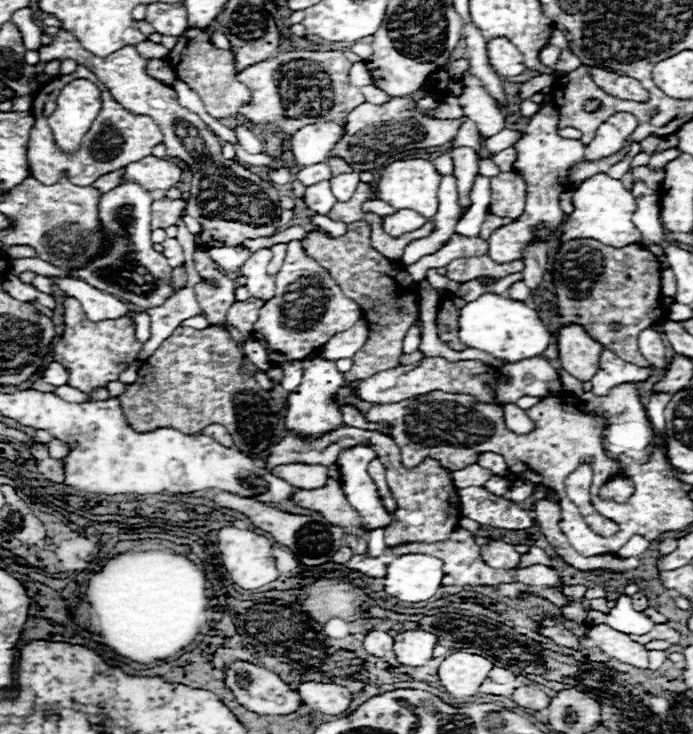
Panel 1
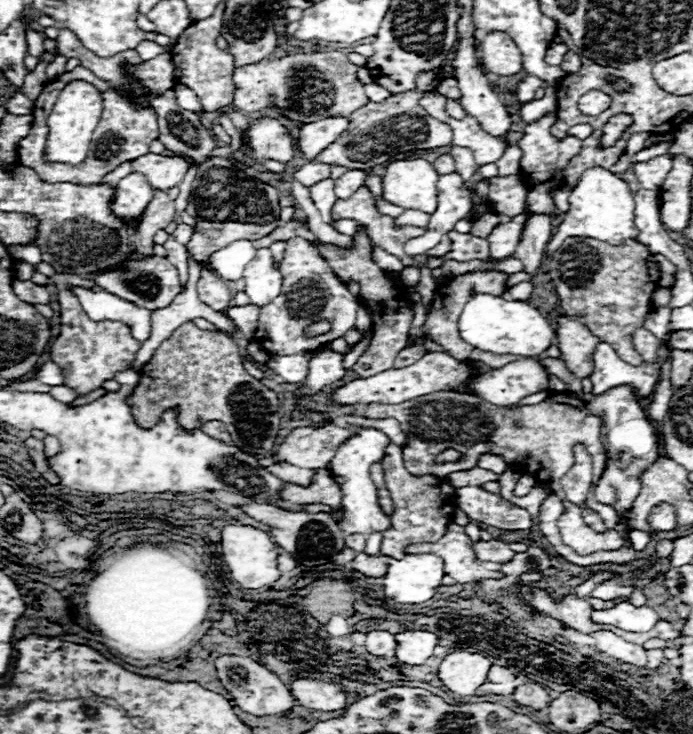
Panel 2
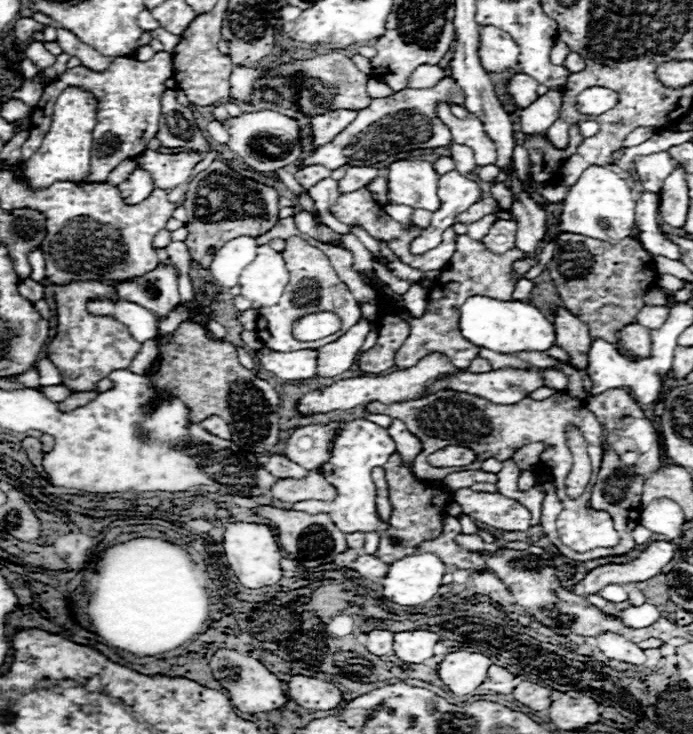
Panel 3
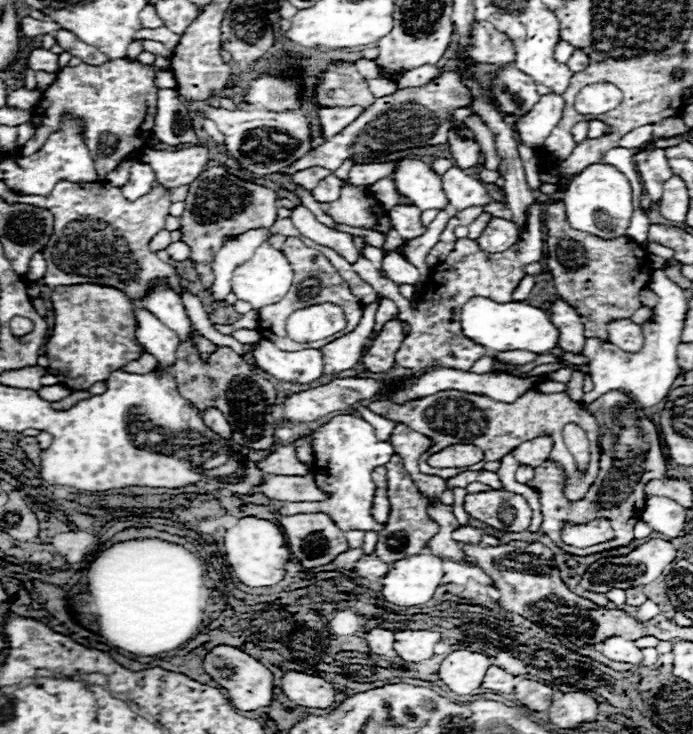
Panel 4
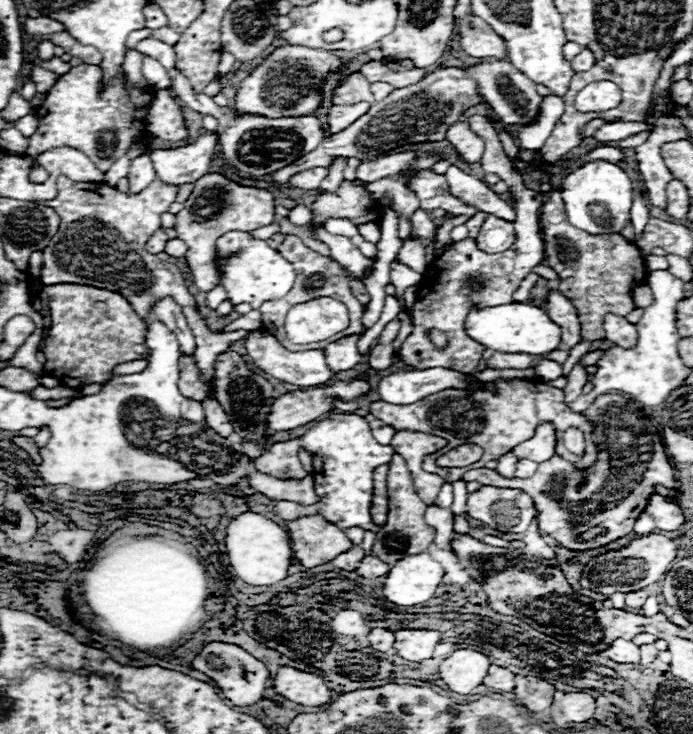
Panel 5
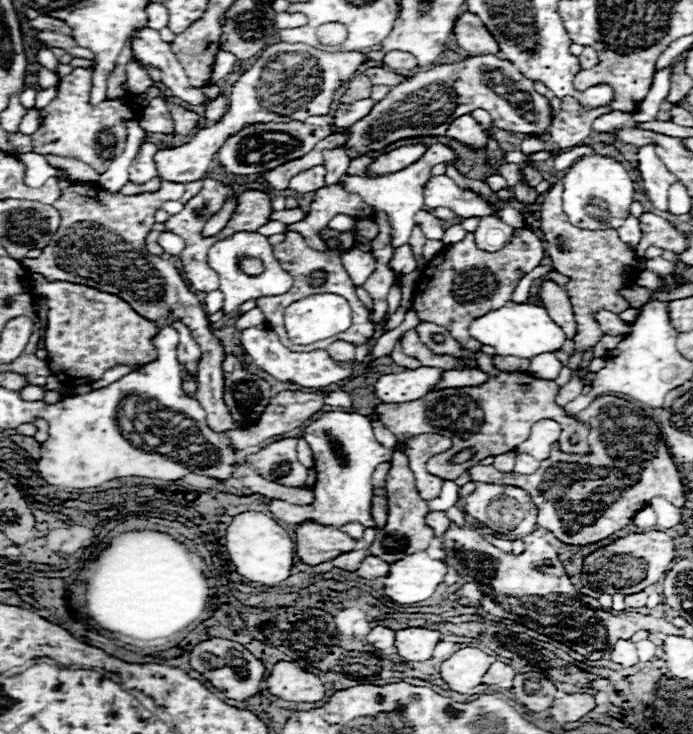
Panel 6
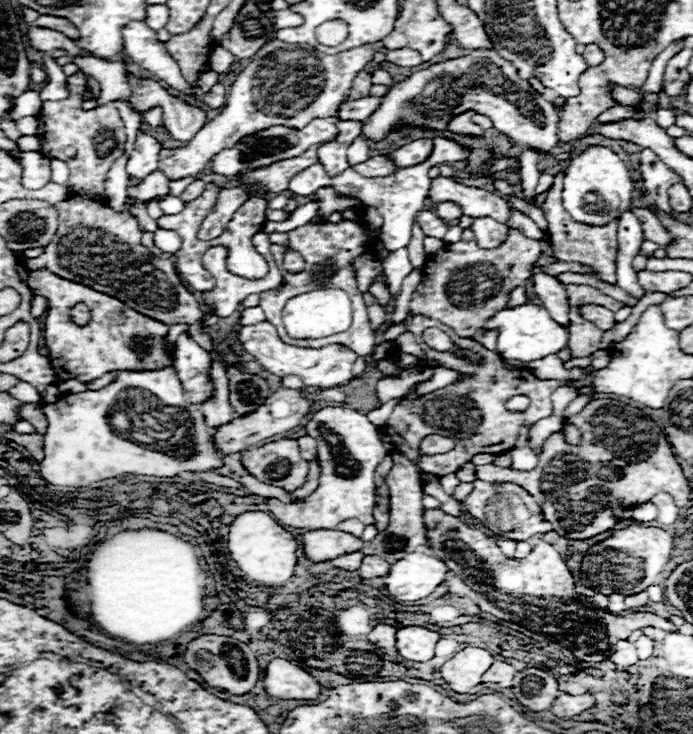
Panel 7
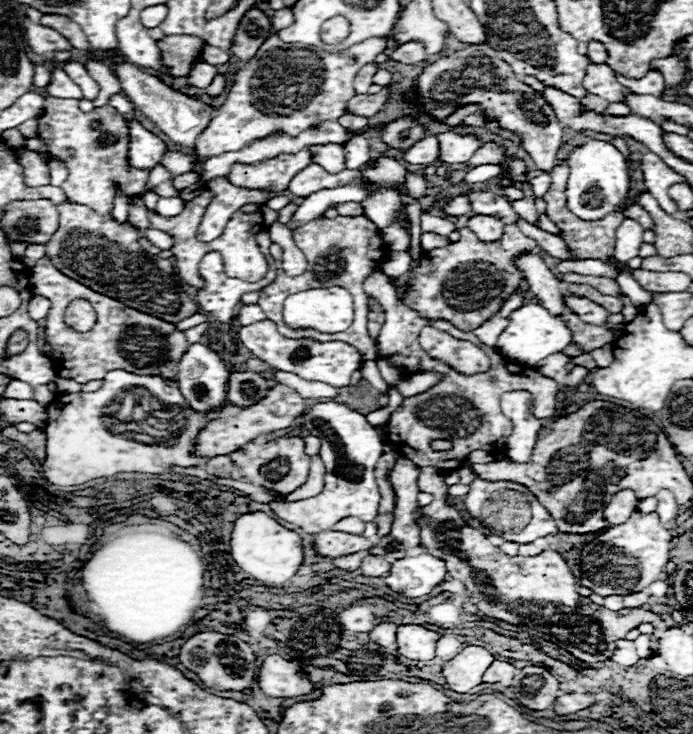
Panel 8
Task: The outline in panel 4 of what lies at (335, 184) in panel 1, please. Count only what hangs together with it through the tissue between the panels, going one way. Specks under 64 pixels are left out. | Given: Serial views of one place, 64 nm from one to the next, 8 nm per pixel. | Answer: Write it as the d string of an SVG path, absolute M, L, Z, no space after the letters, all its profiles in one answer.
M398 160L390 162L374 162L374 164L356 164L350 170L348 182L354 186L370 186L382 178L392 178L396 172Z

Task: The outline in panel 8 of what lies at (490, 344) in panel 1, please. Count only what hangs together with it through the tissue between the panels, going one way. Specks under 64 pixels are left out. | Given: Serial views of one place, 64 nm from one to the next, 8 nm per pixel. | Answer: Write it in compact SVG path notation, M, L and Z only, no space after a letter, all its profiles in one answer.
M524 304L518 308L506 330L498 338L498 350L514 362L536 366L542 358L562 352L572 342L572 332L560 316L552 316L542 304Z

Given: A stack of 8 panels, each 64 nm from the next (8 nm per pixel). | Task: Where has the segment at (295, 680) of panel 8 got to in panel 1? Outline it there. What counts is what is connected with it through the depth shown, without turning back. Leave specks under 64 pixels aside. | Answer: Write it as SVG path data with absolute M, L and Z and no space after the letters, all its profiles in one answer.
M300 682L296 688L302 704L322 714L342 714L348 710L352 694L338 684L324 682Z

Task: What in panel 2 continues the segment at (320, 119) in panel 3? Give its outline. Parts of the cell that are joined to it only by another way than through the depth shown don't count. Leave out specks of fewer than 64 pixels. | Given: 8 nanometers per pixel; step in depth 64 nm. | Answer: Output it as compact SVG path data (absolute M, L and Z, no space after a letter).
M330 116L318 122L304 124L300 128L300 138L298 138L298 148L304 154L304 158L312 162L324 150L324 146L336 142L336 138L346 130L348 122L350 116Z

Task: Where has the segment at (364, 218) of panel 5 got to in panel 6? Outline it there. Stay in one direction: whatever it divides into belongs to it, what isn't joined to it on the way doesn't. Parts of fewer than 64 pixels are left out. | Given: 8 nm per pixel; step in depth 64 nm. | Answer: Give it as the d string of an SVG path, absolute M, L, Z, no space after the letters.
M342 185L322 187L315 192L306 220L290 224L288 230L296 230L308 238L308 244L315 250L326 251L326 243L318 237L319 231L325 228L332 216L346 214L352 218L372 218L374 210L358 194L348 194Z

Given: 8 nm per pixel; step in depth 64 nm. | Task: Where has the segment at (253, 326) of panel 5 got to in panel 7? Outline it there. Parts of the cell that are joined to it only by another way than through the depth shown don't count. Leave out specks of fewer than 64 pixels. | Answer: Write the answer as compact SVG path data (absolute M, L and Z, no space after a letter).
M260 306L244 308L242 318L240 318L240 326L250 326L250 324L256 324L256 322L264 322L264 320L266 320L266 316L264 316Z

